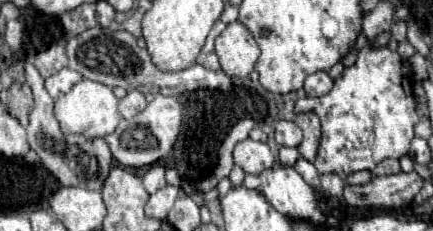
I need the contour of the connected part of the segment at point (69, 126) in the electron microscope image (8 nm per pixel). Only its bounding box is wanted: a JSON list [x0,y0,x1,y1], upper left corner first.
[55,79,129,139]

